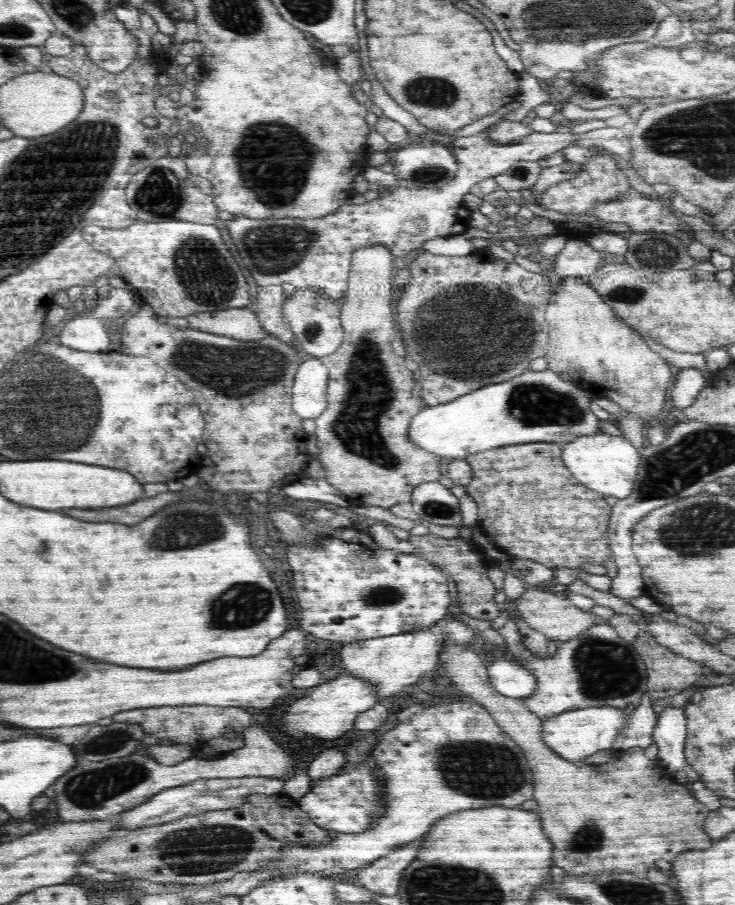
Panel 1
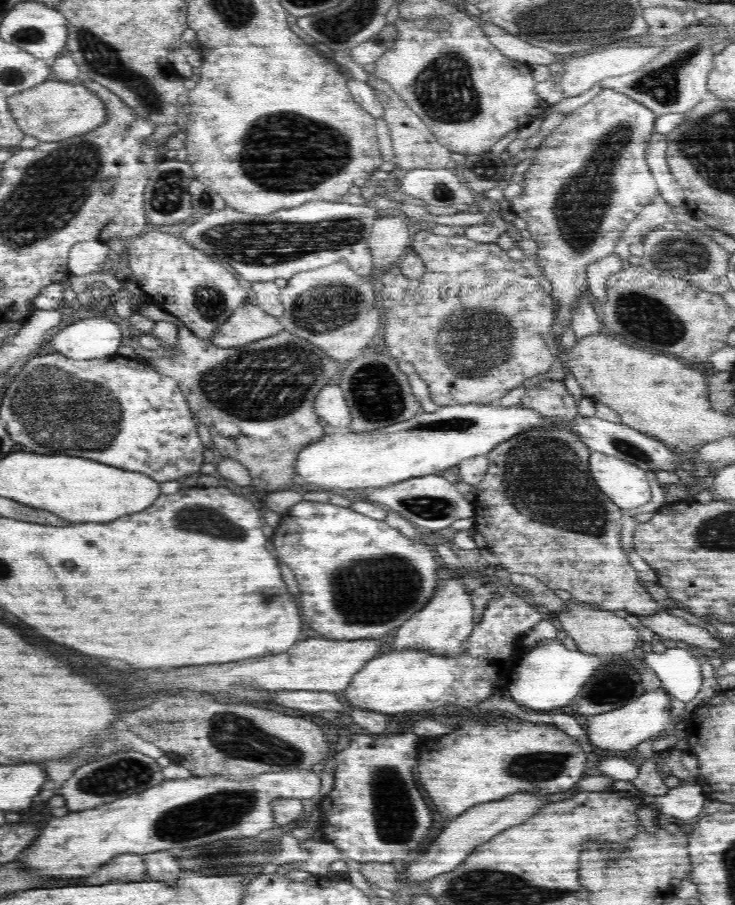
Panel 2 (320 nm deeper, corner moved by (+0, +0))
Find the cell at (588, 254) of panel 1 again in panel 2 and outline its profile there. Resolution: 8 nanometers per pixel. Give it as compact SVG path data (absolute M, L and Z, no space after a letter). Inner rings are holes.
M612 254L602 261L593 263L587 269L588 289L596 303L604 304L606 302L606 298L608 298L608 278L612 274L622 270L622 259L616 254Z

